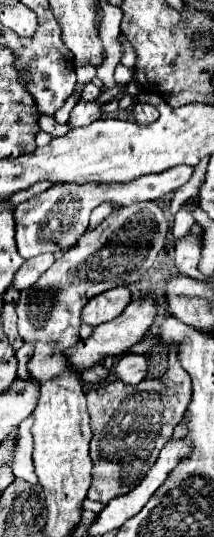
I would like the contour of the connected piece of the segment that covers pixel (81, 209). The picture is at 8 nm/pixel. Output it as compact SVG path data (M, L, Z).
M174 166L166 170L166 174L148 174L141 176L138 180L126 183L98 183L87 184L57 183L50 190L30 198L28 202L22 202L16 206L16 244L18 244L18 254L22 258L34 258L44 252L56 252L70 248L78 242L78 238L84 234L80 228L88 228L88 216L90 212L110 200L120 206L128 206L134 202L144 202L144 200L160 200L162 196L178 190L182 184L186 184L192 176L190 166Z

